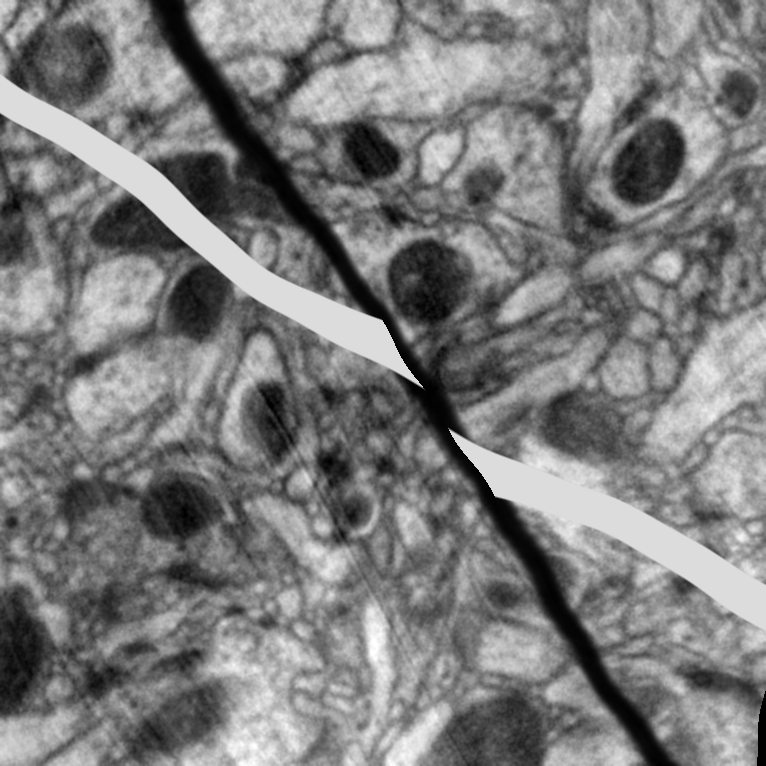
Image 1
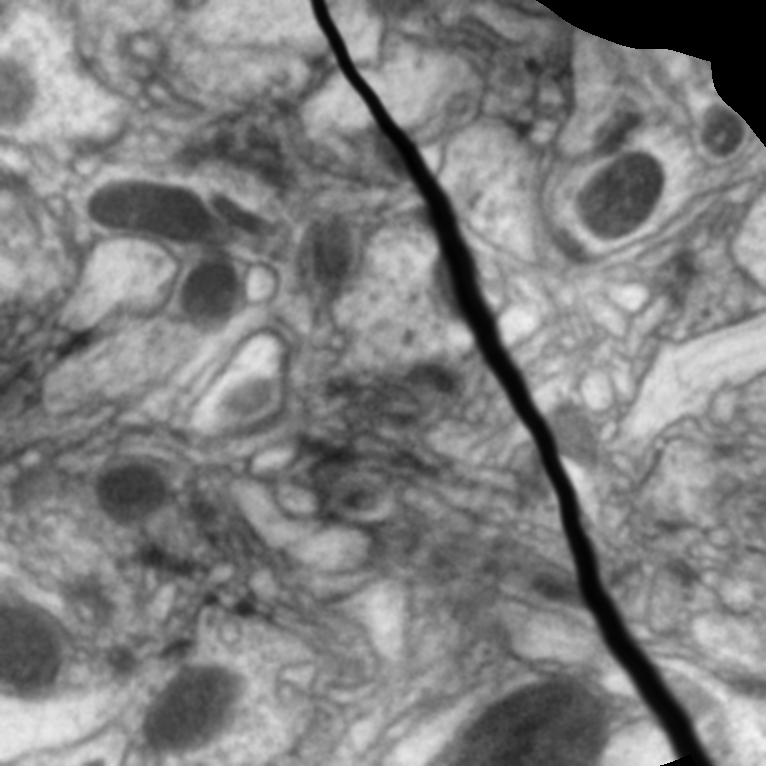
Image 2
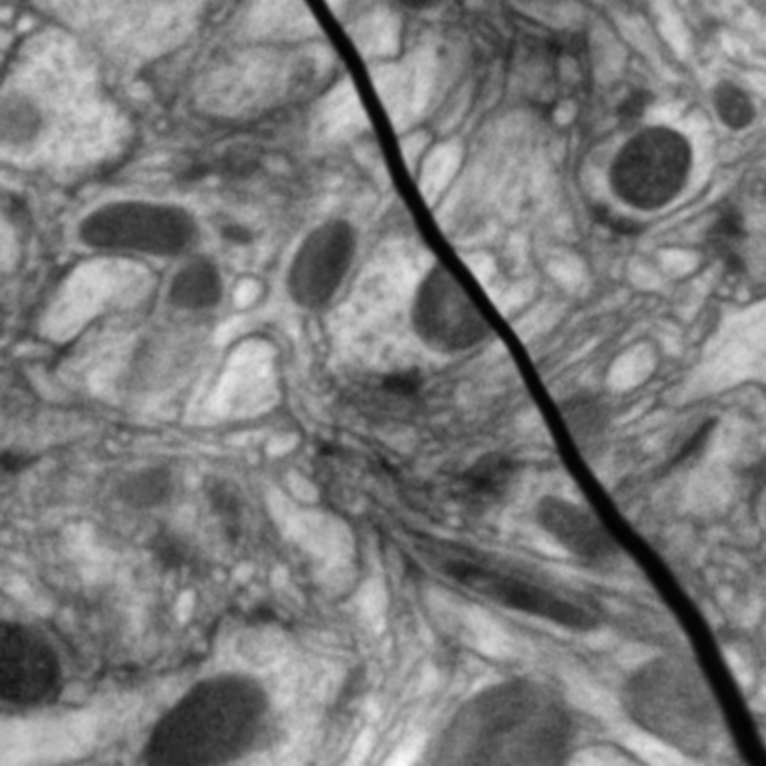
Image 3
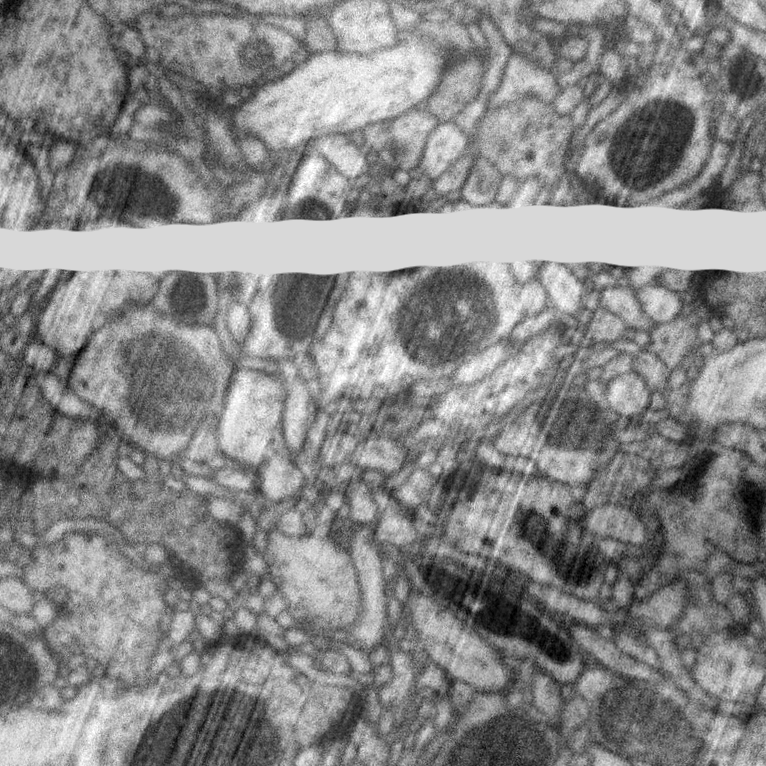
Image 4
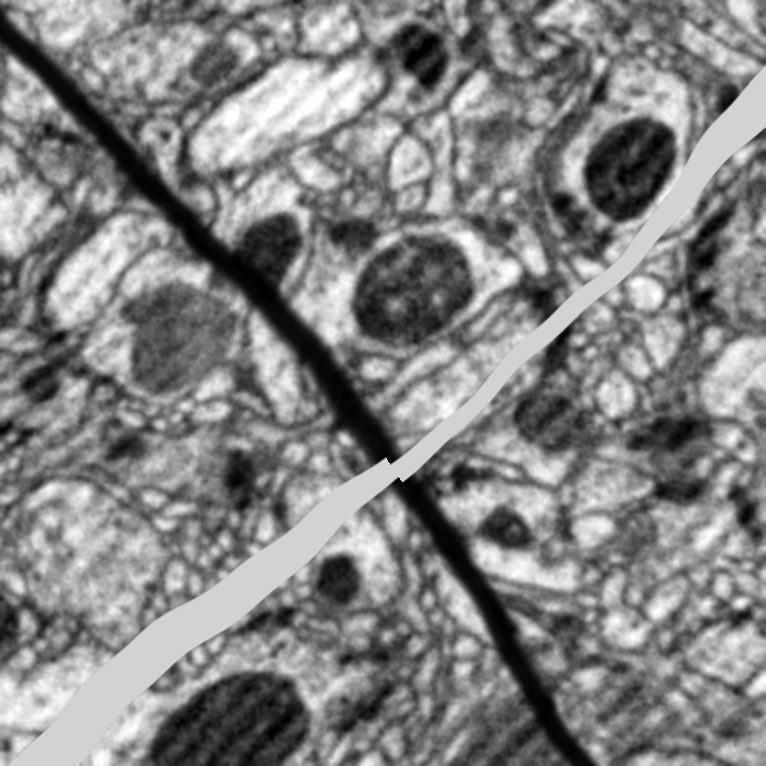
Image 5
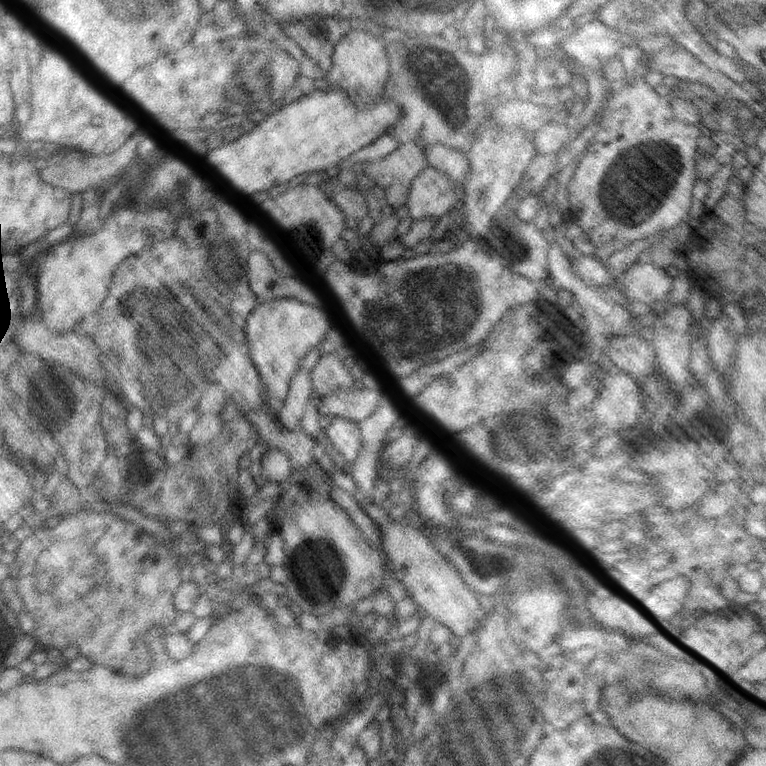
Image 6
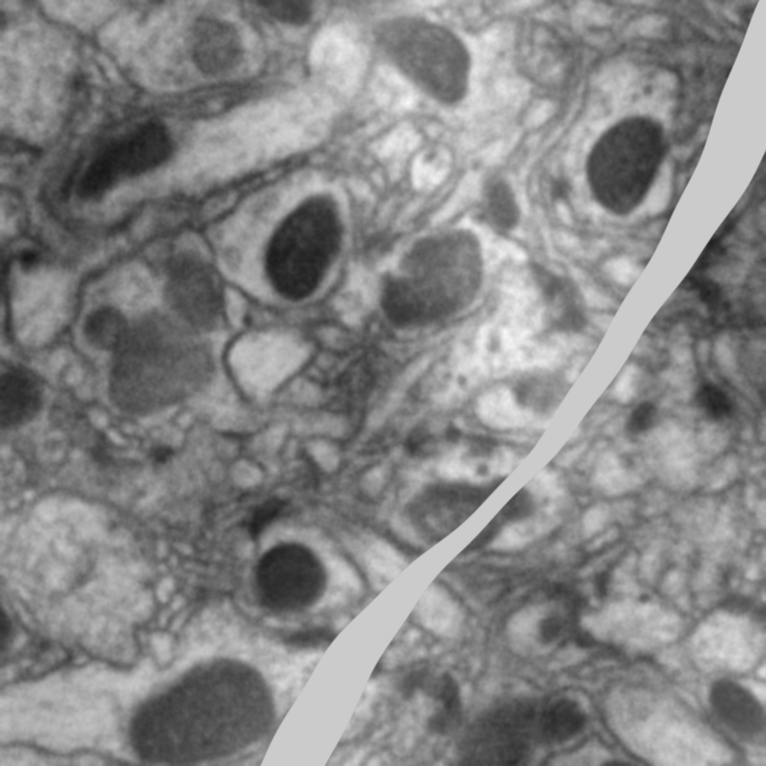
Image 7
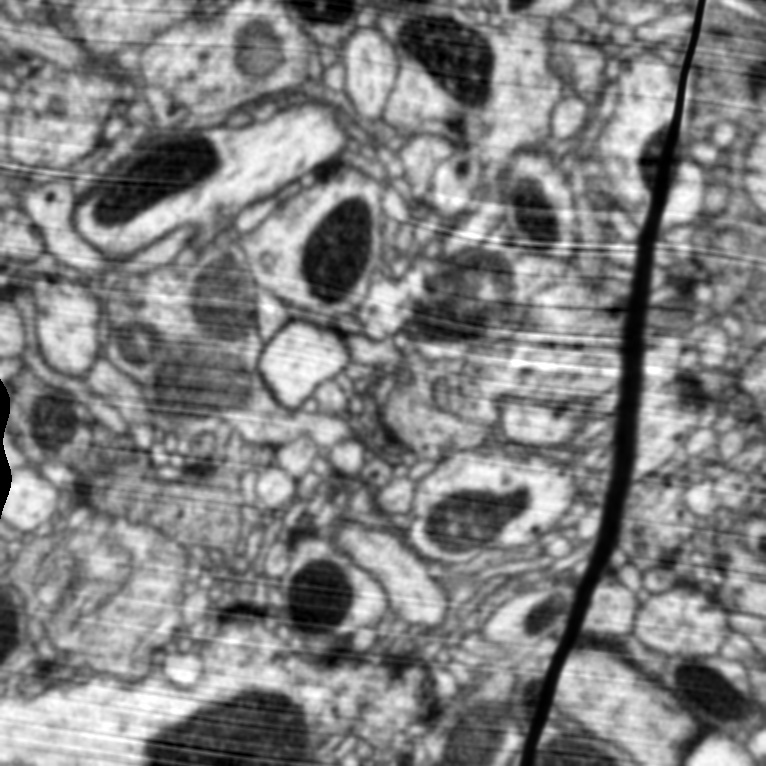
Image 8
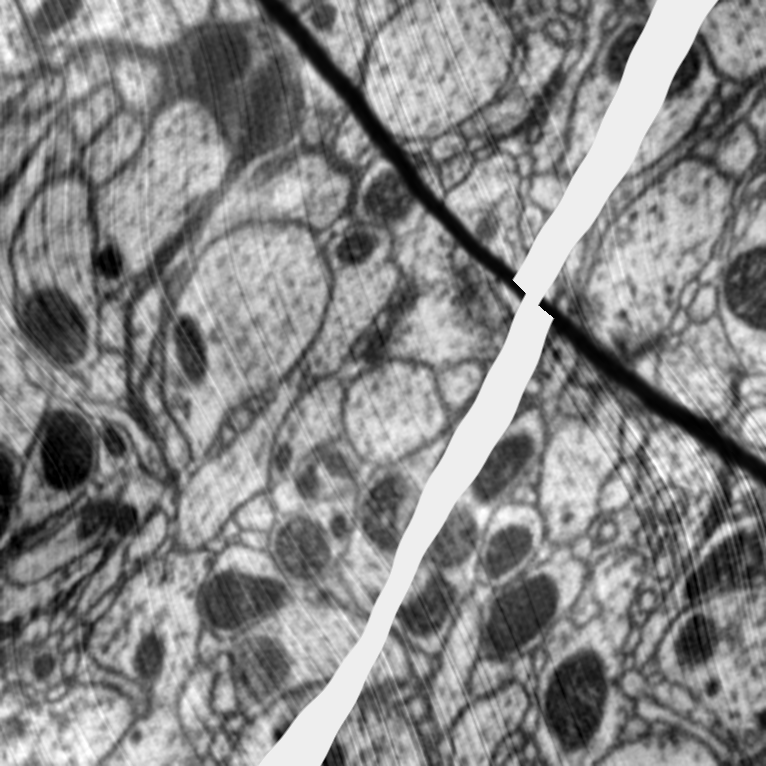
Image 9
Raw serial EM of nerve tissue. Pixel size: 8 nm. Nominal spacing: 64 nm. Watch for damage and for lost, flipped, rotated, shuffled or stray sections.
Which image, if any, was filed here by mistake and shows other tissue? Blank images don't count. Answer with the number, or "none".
9

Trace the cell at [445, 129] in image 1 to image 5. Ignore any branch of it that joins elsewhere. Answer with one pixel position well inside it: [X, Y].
[412, 163]

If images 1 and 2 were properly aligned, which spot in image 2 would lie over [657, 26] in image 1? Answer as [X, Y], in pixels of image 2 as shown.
[647, 61]

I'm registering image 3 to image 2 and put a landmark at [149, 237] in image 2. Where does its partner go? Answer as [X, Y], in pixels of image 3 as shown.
[134, 255]

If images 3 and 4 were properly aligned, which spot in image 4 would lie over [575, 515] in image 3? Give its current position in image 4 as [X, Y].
[555, 538]

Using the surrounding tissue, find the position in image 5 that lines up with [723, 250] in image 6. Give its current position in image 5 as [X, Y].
[718, 266]

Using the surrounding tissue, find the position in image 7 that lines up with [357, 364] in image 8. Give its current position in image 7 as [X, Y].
[328, 353]

